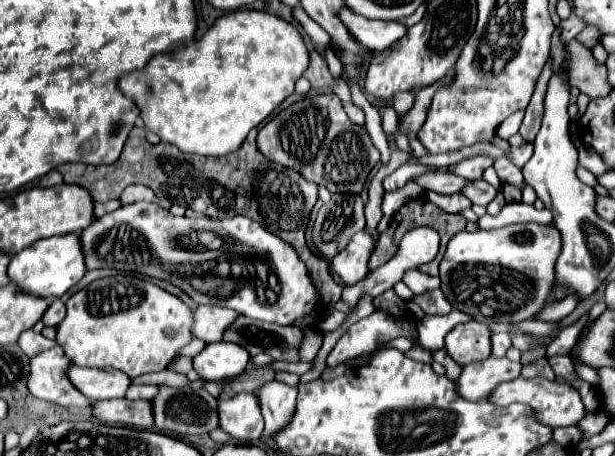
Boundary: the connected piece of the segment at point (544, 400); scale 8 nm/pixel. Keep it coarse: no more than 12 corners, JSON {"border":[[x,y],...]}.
{"border":[[518,377],[488,395],[498,407],[524,403],[538,423],[576,425],[586,413],[566,383]]}

